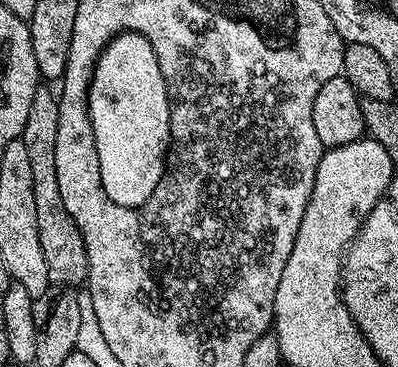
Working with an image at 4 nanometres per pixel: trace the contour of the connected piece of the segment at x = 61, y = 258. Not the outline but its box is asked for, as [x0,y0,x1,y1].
[22,85,89,289]

